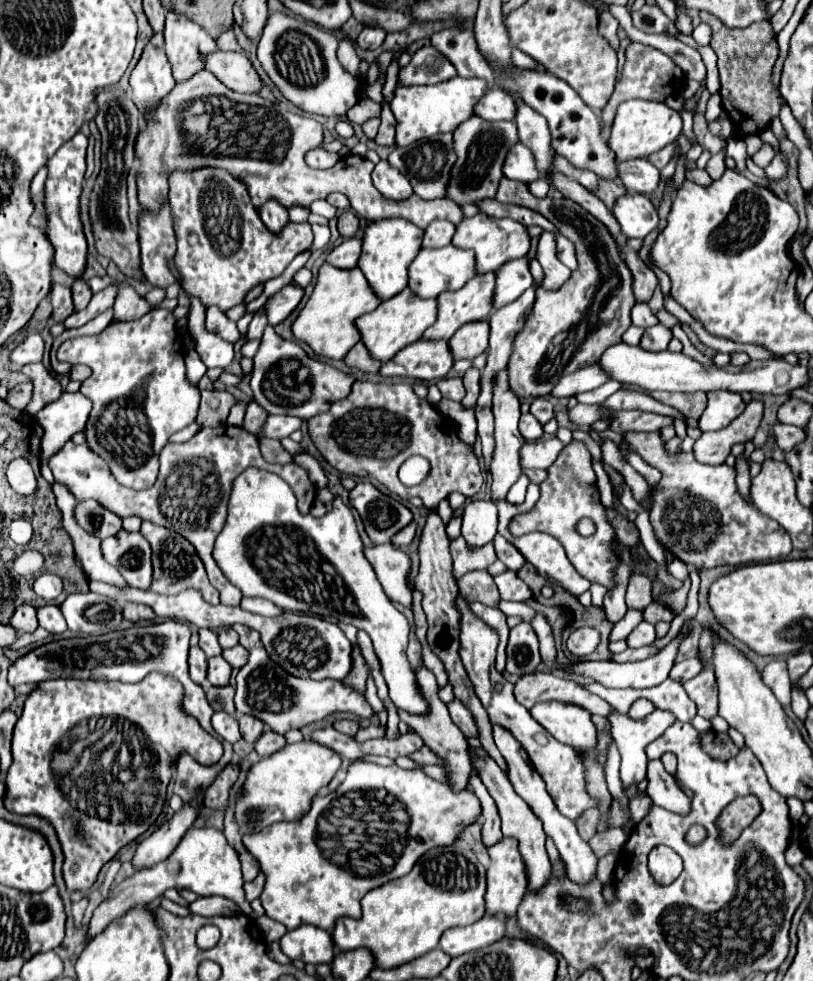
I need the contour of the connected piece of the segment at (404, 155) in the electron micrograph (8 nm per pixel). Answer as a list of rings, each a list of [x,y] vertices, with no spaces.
[[[436,134],[430,138],[416,140],[410,146],[394,148],[394,152],[388,156],[390,166],[400,170],[410,180],[414,194],[418,194],[424,200],[444,196],[444,184],[448,182],[450,168],[452,168],[454,160],[456,160],[456,154],[452,152],[452,134]]]

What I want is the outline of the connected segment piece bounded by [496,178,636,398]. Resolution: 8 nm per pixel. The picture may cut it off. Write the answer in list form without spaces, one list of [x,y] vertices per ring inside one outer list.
[[[500,180],[496,200],[518,204],[546,216],[556,228],[576,246],[578,268],[558,290],[536,288],[536,302],[526,318],[524,328],[514,338],[514,352],[508,360],[510,386],[520,398],[546,396],[556,386],[560,376],[578,368],[596,364],[604,350],[618,344],[622,334],[632,326],[630,312],[636,304],[632,292],[632,272],[624,262],[614,236],[590,212],[568,198],[536,198],[524,182]]]

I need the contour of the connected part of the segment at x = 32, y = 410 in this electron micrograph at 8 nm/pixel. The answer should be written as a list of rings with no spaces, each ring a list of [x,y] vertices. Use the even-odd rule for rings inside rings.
[[[42,362],[30,364],[30,366],[24,366],[22,372],[32,380],[34,384],[34,394],[32,394],[32,400],[28,402],[26,406],[26,412],[28,414],[36,414],[40,412],[46,404],[54,402],[60,394],[62,394],[62,386],[58,382],[58,378],[42,364]]]

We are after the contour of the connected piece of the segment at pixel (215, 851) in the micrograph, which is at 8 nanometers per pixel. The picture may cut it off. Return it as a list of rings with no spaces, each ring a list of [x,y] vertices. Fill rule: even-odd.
[[[190,828],[184,834],[184,838],[180,840],[180,844],[176,846],[176,850],[166,860],[162,860],[162,862],[158,862],[150,868],[138,870],[134,876],[126,878],[116,888],[112,888],[110,896],[94,910],[94,914],[90,918],[88,932],[86,932],[86,942],[90,942],[96,934],[100,934],[100,930],[106,924],[110,924],[114,918],[122,916],[132,906],[152,902],[154,898],[162,896],[164,890],[168,890],[168,888],[178,888],[178,890],[186,888],[186,890],[192,890],[196,896],[224,896],[224,898],[230,898],[236,904],[240,904],[244,914],[250,916],[252,908],[250,908],[250,902],[244,896],[242,886],[244,886],[244,880],[242,880],[242,872],[240,872],[238,854],[226,842],[224,834],[216,828]]]

